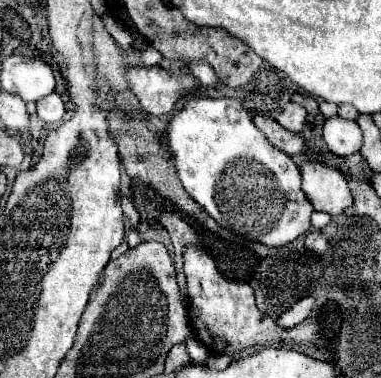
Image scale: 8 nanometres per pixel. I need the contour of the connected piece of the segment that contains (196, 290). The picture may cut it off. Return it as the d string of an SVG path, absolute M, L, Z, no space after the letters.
M187 247L183 253L183 271L187 277L189 293L189 319L193 335L203 345L217 353L237 353L253 345L265 345L273 341L295 341L295 343L321 343L319 325L315 319L305 321L293 329L281 329L275 319L263 315L255 307L253 289L247 283L225 279L213 259L197 247Z

